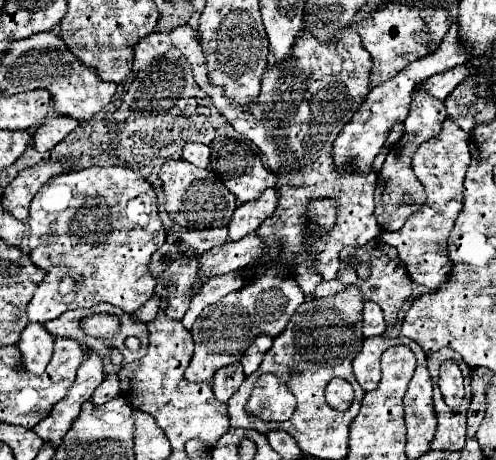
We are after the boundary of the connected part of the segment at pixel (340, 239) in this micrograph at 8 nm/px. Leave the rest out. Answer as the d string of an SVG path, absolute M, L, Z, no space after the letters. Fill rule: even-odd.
M181 26L181 28L175 28L175 30L167 30L167 32L153 30L151 34L139 38L139 42L131 48L133 50L133 68L131 70L133 72L145 70L147 66L151 66L157 58L161 58L171 48L179 48L183 52L183 56L187 58L187 62L193 68L193 78L195 78L197 86L211 96L215 108L231 122L231 126L239 134L243 132L253 144L259 146L259 150L267 158L267 166L275 172L275 176L278 178L279 194L281 194L279 196L279 206L277 206L275 214L267 218L257 230L259 238L265 240L265 248L263 248L263 254L259 258L255 258L255 262L251 262L251 266L245 268L245 280L253 282L255 278L259 278L267 270L275 270L277 274L281 274L285 278L293 278L295 258L301 256L301 254L309 256L307 262L319 276L327 278L327 280L335 278L337 268L339 268L339 250L341 248L345 248L345 246L363 246L363 244L367 244L369 240L373 240L381 234L379 226L375 222L375 216L373 216L375 170L371 168L367 174L353 172L351 168L339 170L335 166L335 160L333 160L333 154L331 154L331 148L333 148L333 142L335 142L339 130L343 130L343 126L347 122L351 122L351 118L355 114L355 108L359 108L365 102L365 98L371 90L371 82L369 82L371 78L369 76L371 76L373 62L371 62L371 56L365 52L365 48L361 44L361 38L355 32L355 28L341 30L335 44L319 44L309 34L301 34L299 40L295 42L295 48L293 48L295 60L289 60L283 66L275 66L275 64L267 66L267 70L263 74L263 80L261 80L261 94L259 94L255 106L247 108L247 110L241 108L239 104L235 106L235 102L225 100L223 90L219 86L209 84L207 70L205 70L205 56L199 48L195 30L191 30L189 26ZM325 198L335 202L337 220L335 220L333 228L329 228L325 232L319 232L319 234L313 234L311 220L307 218L307 206L313 200L325 200Z

